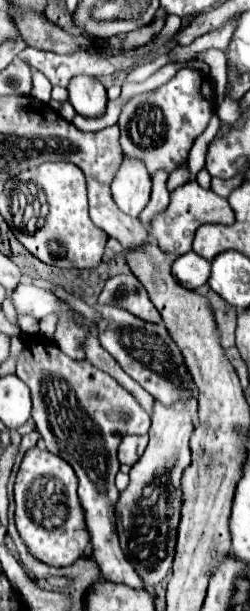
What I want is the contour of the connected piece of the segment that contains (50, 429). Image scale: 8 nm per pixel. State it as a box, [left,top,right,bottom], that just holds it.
[17,334,151,588]

